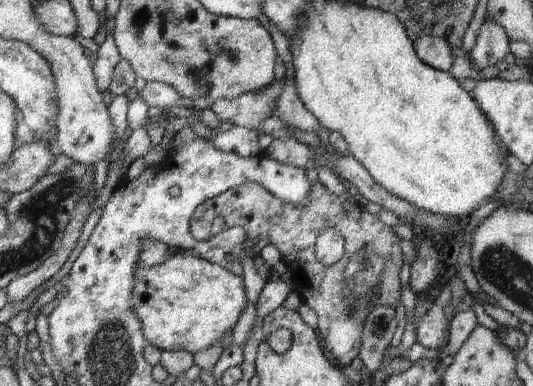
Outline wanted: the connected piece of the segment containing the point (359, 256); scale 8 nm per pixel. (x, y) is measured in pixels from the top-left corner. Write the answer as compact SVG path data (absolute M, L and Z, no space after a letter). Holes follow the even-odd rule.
M320 180L311 183L310 195L297 204L277 198L260 183L243 183L196 207L189 228L197 240L236 228L245 229L246 240L269 239L286 260L301 301L316 311L316 330L322 345L341 369L359 357L364 322L370 311L383 305L395 309L401 299L402 239L377 215L346 196L330 193ZM328 227L336 228L345 239L343 258L331 266L317 260L313 251L314 239Z

